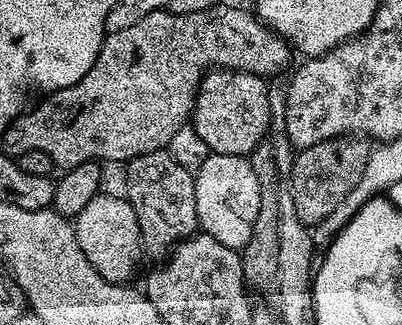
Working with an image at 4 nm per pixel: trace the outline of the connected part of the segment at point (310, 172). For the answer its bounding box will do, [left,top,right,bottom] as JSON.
[290,137,370,227]

